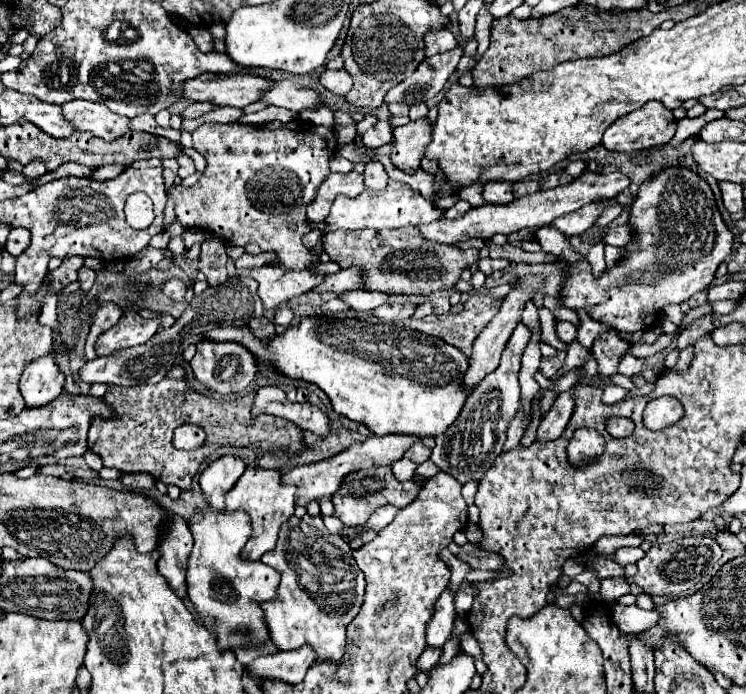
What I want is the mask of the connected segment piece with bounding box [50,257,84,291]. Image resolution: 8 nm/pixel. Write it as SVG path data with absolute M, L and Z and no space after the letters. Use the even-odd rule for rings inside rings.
M68 257L66 261L62 261L62 265L54 271L50 271L52 277L52 287L54 291L60 291L64 285L76 281L76 271L84 265L82 257Z

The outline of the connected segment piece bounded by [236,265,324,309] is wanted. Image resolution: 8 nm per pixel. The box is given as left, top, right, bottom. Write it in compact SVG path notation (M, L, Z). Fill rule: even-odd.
M262 265L262 269L236 269L236 275L248 275L258 281L258 295L264 309L276 309L292 297L312 291L322 283L324 275L314 275L308 269L290 271L274 265Z

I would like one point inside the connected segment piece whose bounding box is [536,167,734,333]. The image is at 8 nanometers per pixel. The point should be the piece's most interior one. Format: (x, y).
(680, 238)

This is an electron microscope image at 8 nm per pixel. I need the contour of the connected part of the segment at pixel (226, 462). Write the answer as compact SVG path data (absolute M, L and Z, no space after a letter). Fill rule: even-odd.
M224 455L212 461L200 475L200 487L202 487L204 501L218 511L224 509L224 495L236 485L244 469L246 469L244 461L236 455Z

